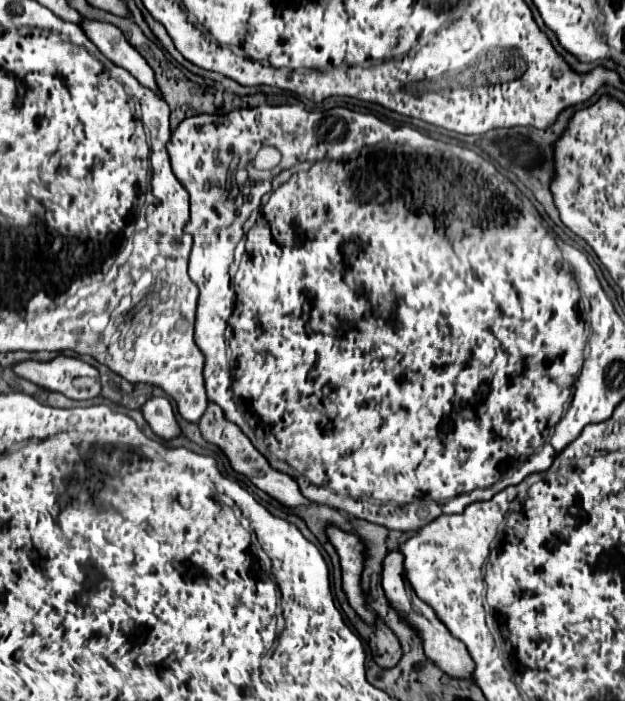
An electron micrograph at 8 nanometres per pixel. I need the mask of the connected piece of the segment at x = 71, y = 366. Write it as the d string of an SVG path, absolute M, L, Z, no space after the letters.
M56 356L52 362L22 362L14 372L46 390L60 392L72 400L92 400L102 394L100 372L78 358Z

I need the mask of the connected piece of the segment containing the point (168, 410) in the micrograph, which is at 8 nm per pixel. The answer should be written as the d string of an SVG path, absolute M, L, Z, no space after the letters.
M152 396L144 406L142 414L150 428L164 440L170 440L180 434L178 421L174 413L173 406L168 397Z

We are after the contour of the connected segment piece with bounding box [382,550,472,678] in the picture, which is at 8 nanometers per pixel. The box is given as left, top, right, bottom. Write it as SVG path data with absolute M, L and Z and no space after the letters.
M396 550L388 552L388 556L384 558L384 570L382 570L382 588L386 592L388 602L394 606L396 612L400 612L404 616L404 620L420 634L422 644L424 644L424 652L428 654L428 658L432 658L436 662L436 666L440 666L446 674L456 676L456 678L470 678L472 674L472 658L468 648L458 640L452 638L452 634L448 634L448 628L436 618L434 610L422 602L410 588L408 580L404 580L404 556Z

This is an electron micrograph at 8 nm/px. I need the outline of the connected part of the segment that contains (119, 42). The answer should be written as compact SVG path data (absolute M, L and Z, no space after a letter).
M82 18L80 26L86 32L86 36L102 50L102 54L108 60L112 60L116 66L126 68L132 76L136 76L140 80L140 84L158 92L152 68L128 44L128 40L124 38L120 28L116 28L114 24L108 24L108 22L98 22L98 20L88 20L88 18Z

